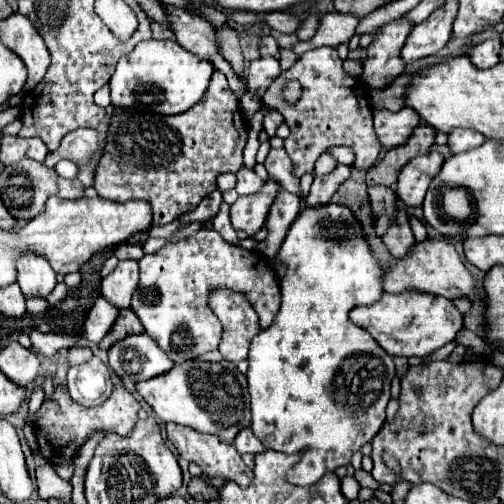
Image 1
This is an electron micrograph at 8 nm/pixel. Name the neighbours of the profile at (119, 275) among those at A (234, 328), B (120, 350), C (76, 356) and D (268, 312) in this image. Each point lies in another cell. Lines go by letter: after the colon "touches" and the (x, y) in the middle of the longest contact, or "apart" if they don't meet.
A: apart
B: apart
C: apart
D: touches (137, 283)

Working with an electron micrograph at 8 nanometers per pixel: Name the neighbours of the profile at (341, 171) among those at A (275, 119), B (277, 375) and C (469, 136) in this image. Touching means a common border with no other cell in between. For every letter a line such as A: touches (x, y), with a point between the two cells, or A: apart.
A: apart
B: touches (317, 206)
C: apart

